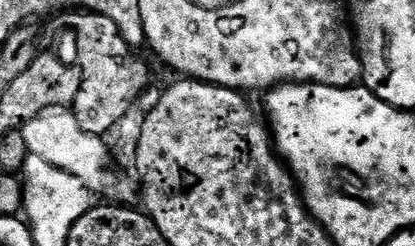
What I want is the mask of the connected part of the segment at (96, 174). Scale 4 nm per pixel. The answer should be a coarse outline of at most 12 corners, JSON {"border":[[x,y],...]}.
{"border":[[71,108],[24,124],[29,153],[97,198],[137,204],[137,182],[108,169],[107,140]]}

